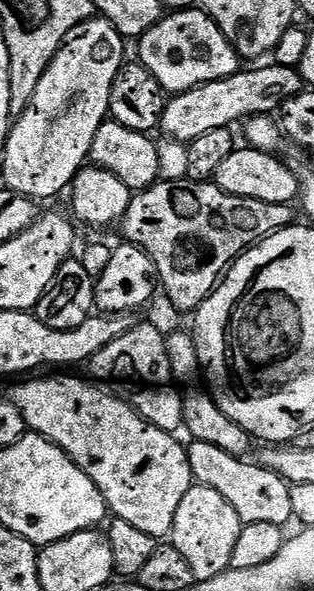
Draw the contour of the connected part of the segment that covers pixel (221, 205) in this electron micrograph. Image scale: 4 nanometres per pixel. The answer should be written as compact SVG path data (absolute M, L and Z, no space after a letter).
M187 178L165 180L133 195L122 221L123 239L150 254L159 283L162 285L162 292L168 295L169 302L178 311L192 314L210 293L216 291L217 284L233 260L237 260L253 244L293 223L292 210L287 204L238 198L222 191L214 182L197 182Z

